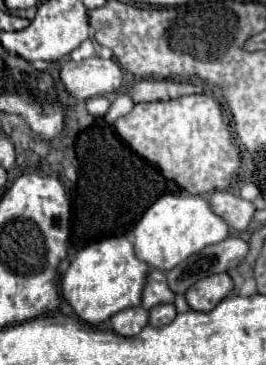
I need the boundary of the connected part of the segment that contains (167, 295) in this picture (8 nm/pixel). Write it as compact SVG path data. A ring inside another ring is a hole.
M153 269L149 273L147 285L143 289L143 307L151 309L159 303L173 303L173 299L175 299L175 293L171 293L171 289L167 285L167 277L161 271Z

